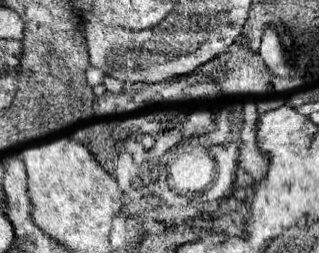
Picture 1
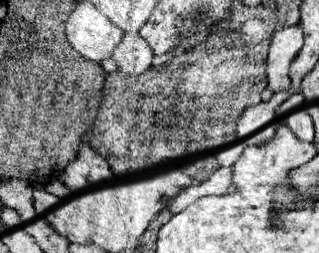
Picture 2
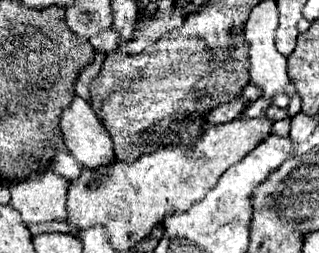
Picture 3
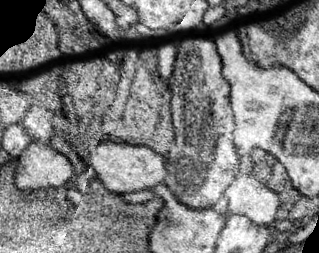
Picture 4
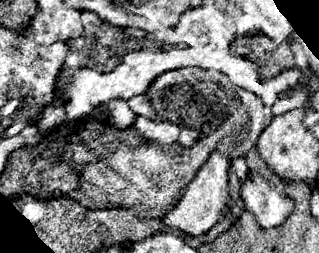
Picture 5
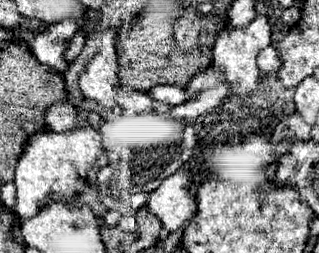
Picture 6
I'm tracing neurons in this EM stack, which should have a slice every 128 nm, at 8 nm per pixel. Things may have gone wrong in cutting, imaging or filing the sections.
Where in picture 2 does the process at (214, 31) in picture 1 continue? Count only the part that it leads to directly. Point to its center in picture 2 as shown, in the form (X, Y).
(182, 20)

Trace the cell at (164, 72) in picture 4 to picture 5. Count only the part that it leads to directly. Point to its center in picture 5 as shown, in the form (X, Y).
(163, 132)

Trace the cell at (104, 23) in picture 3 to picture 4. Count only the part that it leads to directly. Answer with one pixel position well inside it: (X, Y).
(16, 139)

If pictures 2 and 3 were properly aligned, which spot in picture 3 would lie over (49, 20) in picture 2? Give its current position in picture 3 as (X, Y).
(43, 13)

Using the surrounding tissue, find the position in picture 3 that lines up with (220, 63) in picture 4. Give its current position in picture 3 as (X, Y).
(211, 168)

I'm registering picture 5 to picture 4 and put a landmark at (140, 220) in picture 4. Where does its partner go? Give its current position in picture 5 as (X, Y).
(271, 197)

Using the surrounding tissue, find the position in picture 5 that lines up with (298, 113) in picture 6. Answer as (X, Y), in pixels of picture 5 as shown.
(81, 30)

